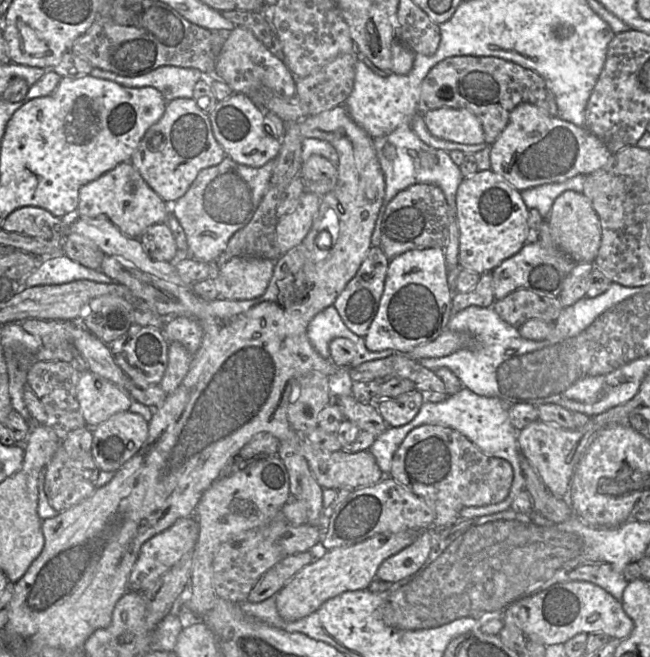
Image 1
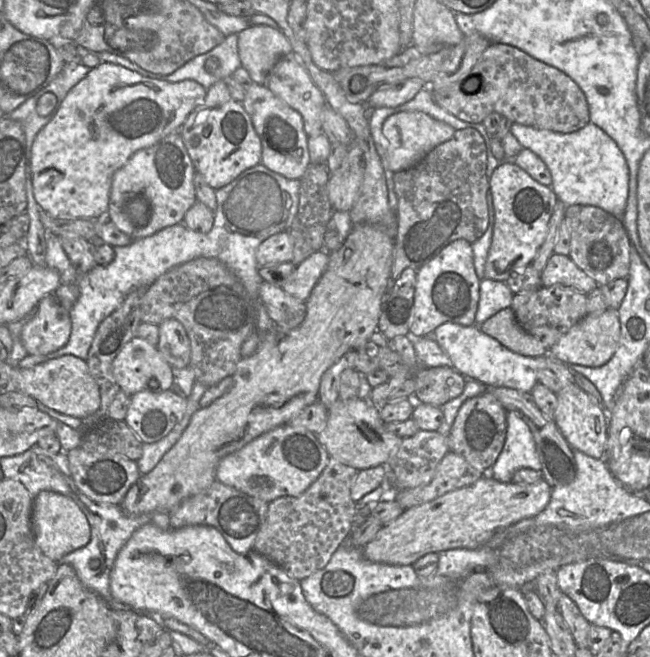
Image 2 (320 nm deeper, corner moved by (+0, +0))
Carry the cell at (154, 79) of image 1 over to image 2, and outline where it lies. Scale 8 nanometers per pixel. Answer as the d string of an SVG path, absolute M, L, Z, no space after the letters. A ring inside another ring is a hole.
M235 33L225 36L218 46L194 57L169 75L149 72L129 59L109 52L101 52L97 55L101 62L121 65L148 78L167 82L193 80L206 89L219 80L231 77L233 72L241 66L238 53L238 34Z

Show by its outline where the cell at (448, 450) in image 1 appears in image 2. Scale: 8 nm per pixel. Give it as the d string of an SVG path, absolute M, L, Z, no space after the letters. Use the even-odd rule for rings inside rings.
M490 392L468 399L460 407L446 435L449 452L461 455L476 469L488 472L496 462L505 443L506 416L507 410Z

